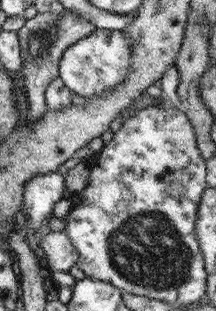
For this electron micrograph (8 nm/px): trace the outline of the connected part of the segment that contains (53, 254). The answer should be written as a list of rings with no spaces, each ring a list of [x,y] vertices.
[[[49,232],[40,243],[43,253],[48,257],[48,266],[54,271],[68,271],[75,266],[78,260],[78,253],[72,246],[71,240],[66,233]]]

